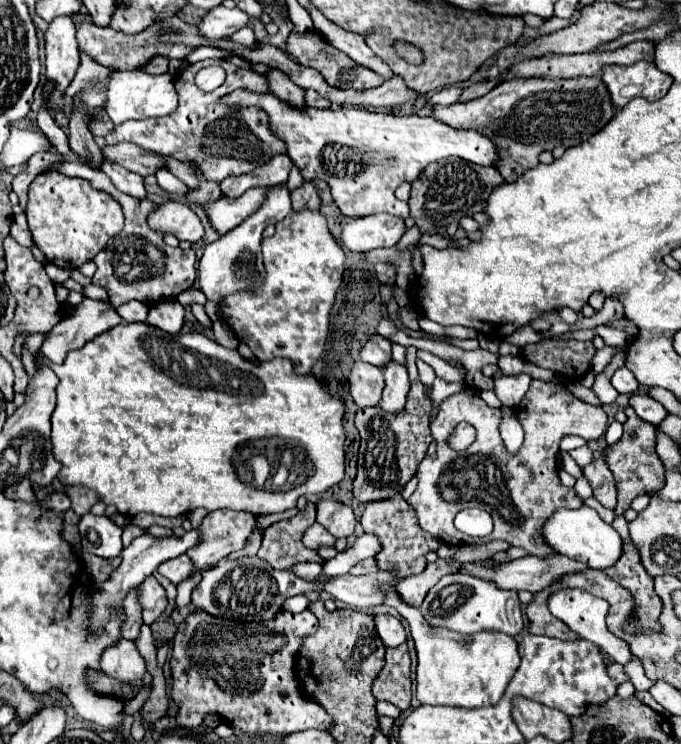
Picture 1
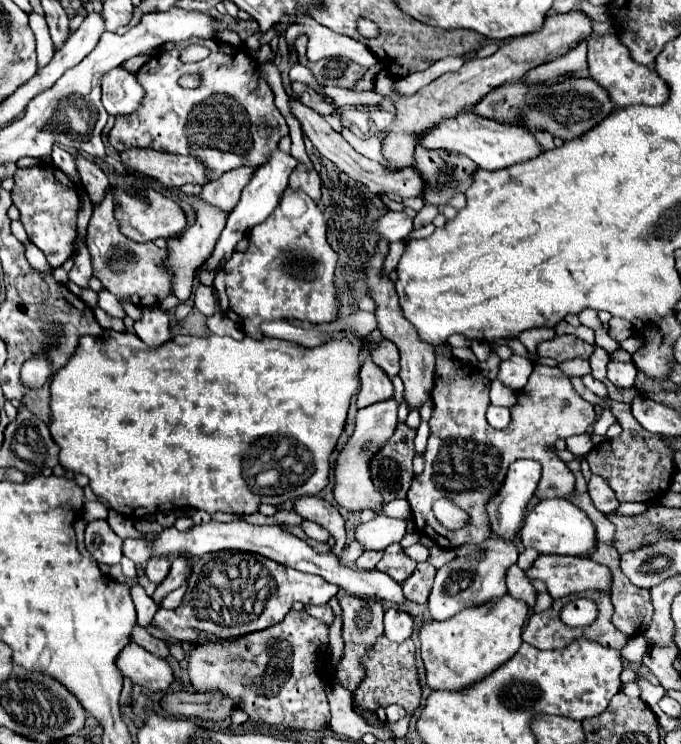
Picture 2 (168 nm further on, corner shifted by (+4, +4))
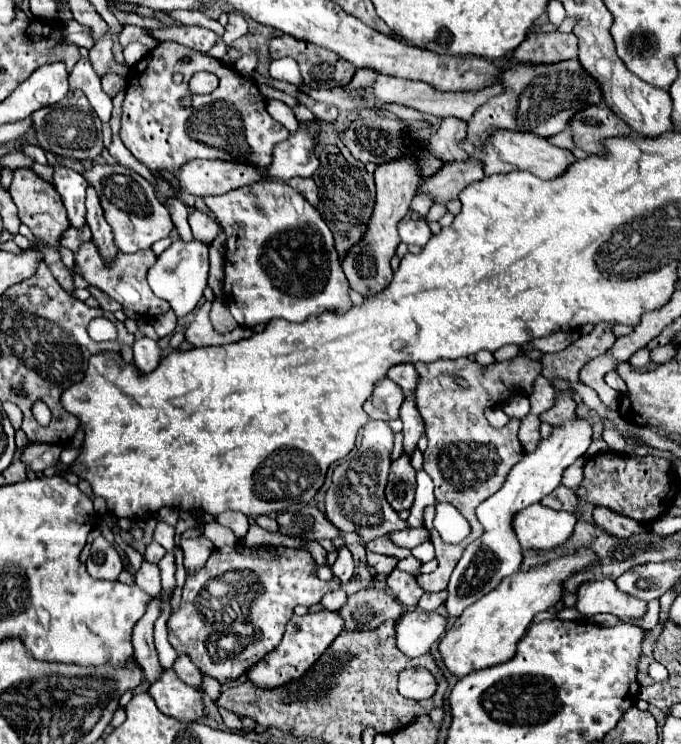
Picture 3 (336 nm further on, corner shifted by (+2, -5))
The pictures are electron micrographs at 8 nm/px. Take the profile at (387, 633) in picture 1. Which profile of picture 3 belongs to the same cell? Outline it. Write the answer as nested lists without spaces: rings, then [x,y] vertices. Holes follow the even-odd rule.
[[[410,609],[402,613],[396,625],[398,649],[408,657],[426,655],[432,643],[444,635],[446,625],[446,617],[438,613],[426,613],[420,609]]]

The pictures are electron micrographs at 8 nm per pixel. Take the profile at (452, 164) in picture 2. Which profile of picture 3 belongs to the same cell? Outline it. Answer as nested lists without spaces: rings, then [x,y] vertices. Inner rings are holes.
[[[446,117],[444,127],[440,127],[438,133],[430,137],[430,145],[434,147],[434,153],[442,155],[446,163],[454,159],[466,159],[466,151],[460,147],[460,141],[464,141],[466,137],[466,127],[468,123],[464,119]]]

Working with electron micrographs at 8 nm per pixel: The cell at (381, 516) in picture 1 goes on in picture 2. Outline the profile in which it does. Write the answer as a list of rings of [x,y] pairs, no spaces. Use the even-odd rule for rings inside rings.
[[[390,544],[384,550],[384,556],[376,568],[380,568],[384,574],[390,574],[390,578],[394,578],[396,582],[402,582],[414,572],[416,562],[406,556],[406,552],[400,544]]]

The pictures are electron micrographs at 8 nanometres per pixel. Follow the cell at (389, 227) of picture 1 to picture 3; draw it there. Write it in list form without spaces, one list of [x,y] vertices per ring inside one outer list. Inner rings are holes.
[[[424,217],[404,219],[398,225],[398,231],[400,231],[402,243],[406,243],[406,245],[420,245],[422,247],[432,237],[432,231],[430,231],[430,227],[428,227]]]

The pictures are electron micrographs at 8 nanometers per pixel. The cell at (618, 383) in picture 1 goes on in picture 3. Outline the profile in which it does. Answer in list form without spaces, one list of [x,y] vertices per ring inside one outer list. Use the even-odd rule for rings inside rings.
[[[616,371],[606,373],[606,375],[604,375],[604,381],[606,381],[614,391],[618,391],[618,393],[624,393],[624,391],[626,391],[626,383],[620,379],[620,375],[618,375]]]

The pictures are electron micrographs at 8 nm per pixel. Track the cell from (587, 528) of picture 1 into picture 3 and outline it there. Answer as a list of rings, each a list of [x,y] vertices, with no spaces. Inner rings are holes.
[[[540,503],[518,511],[512,519],[512,529],[522,549],[552,549],[572,535],[574,525],[574,513],[554,511]]]

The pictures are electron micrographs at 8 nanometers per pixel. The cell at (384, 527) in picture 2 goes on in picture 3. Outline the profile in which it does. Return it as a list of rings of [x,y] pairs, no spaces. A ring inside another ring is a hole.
[[[424,527],[418,529],[404,529],[404,531],[394,531],[390,533],[390,539],[398,545],[398,547],[406,547],[406,549],[414,549],[416,545],[424,543],[430,539],[428,531]]]

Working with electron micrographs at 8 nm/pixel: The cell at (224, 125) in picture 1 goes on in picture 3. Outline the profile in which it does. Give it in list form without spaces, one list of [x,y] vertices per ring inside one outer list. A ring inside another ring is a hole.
[[[164,41],[130,67],[120,139],[152,173],[176,173],[182,167],[182,159],[226,159],[264,169],[272,163],[274,145],[286,139],[286,135],[288,129],[268,115],[266,99],[256,83],[244,81],[232,67],[218,59],[200,55],[180,43]],[[184,53],[188,59],[184,59]],[[194,71],[214,73],[220,79],[218,89],[208,95],[192,95],[188,79]],[[174,73],[182,73],[184,79],[180,85],[172,81]],[[182,97],[192,97],[190,109],[180,107]]]

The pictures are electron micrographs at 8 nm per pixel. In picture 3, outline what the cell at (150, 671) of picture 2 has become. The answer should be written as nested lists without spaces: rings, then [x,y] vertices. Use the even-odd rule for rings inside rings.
[[[172,669],[164,671],[162,679],[150,685],[148,693],[154,697],[158,709],[174,719],[196,721],[206,715],[202,695],[184,681],[180,681]]]

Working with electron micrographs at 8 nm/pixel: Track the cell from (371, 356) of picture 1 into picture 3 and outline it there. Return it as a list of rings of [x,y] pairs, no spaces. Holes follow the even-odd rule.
[[[404,363],[404,365],[398,365],[398,367],[392,367],[386,375],[388,379],[392,379],[394,383],[398,383],[402,387],[404,393],[410,393],[416,389],[418,385],[418,373],[414,369],[414,365],[410,363]]]

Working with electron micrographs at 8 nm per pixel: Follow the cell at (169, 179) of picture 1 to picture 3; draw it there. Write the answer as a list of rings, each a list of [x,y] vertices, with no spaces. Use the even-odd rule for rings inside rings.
[[[174,241],[150,267],[148,271],[148,285],[160,299],[170,303],[170,309],[176,313],[176,317],[188,315],[198,299],[202,297],[202,291],[206,287],[208,279],[208,245],[202,245],[198,241]]]

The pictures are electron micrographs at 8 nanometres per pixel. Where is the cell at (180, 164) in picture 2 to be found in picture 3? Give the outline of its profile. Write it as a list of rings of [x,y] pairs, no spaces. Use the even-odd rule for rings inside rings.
[[[190,161],[184,163],[178,173],[178,193],[192,193],[198,197],[224,195],[242,185],[252,185],[262,181],[266,169],[258,169],[246,163],[228,161]]]

